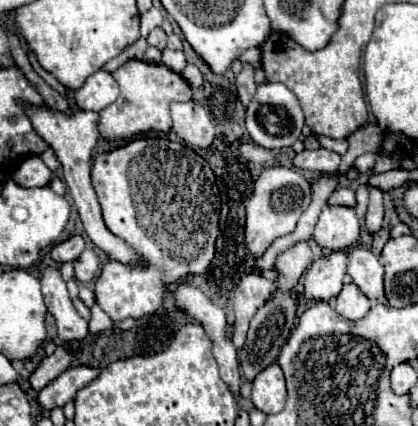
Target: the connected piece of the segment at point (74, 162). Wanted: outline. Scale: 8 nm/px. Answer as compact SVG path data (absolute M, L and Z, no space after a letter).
M24 105L24 111L26 111L28 119L32 121L34 131L54 149L54 155L60 161L62 171L64 171L64 181L66 181L66 185L68 185L68 189L74 197L74 203L78 207L78 215L80 215L80 219L84 223L84 229L86 229L88 237L92 239L92 243L96 247L100 247L106 255L110 255L110 257L114 257L122 263L128 263L132 267L144 265L144 261L134 253L134 249L130 249L122 239L118 239L116 235L112 235L106 229L106 225L102 221L102 215L100 215L100 203L98 203L98 197L96 197L92 181L90 181L92 151L94 151L96 141L98 141L98 113L80 111L80 109L64 113L64 111L46 107L46 105Z

